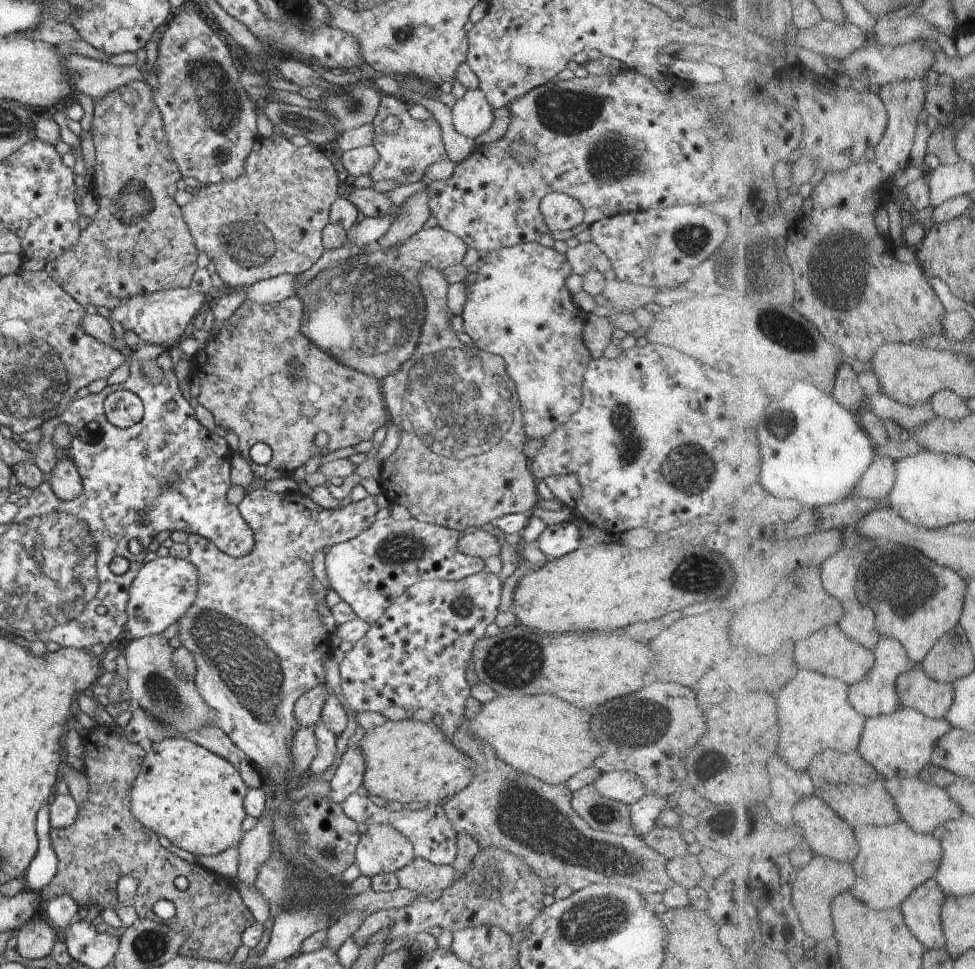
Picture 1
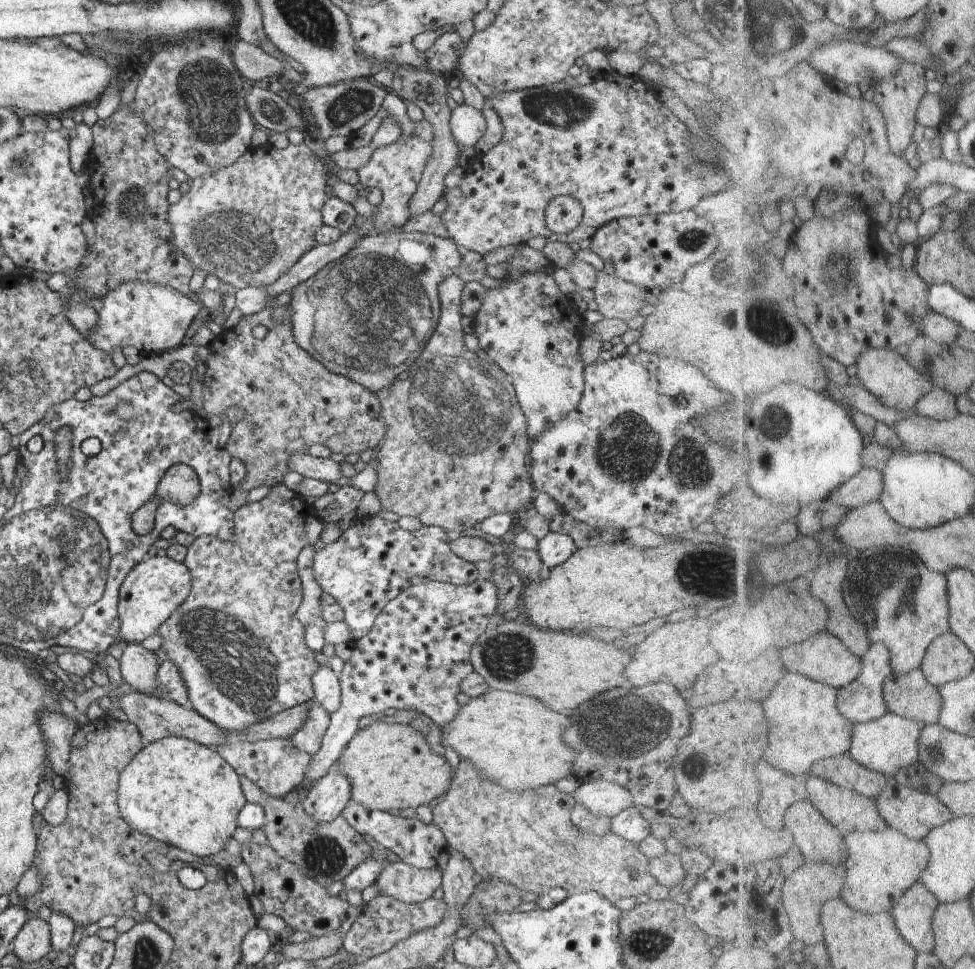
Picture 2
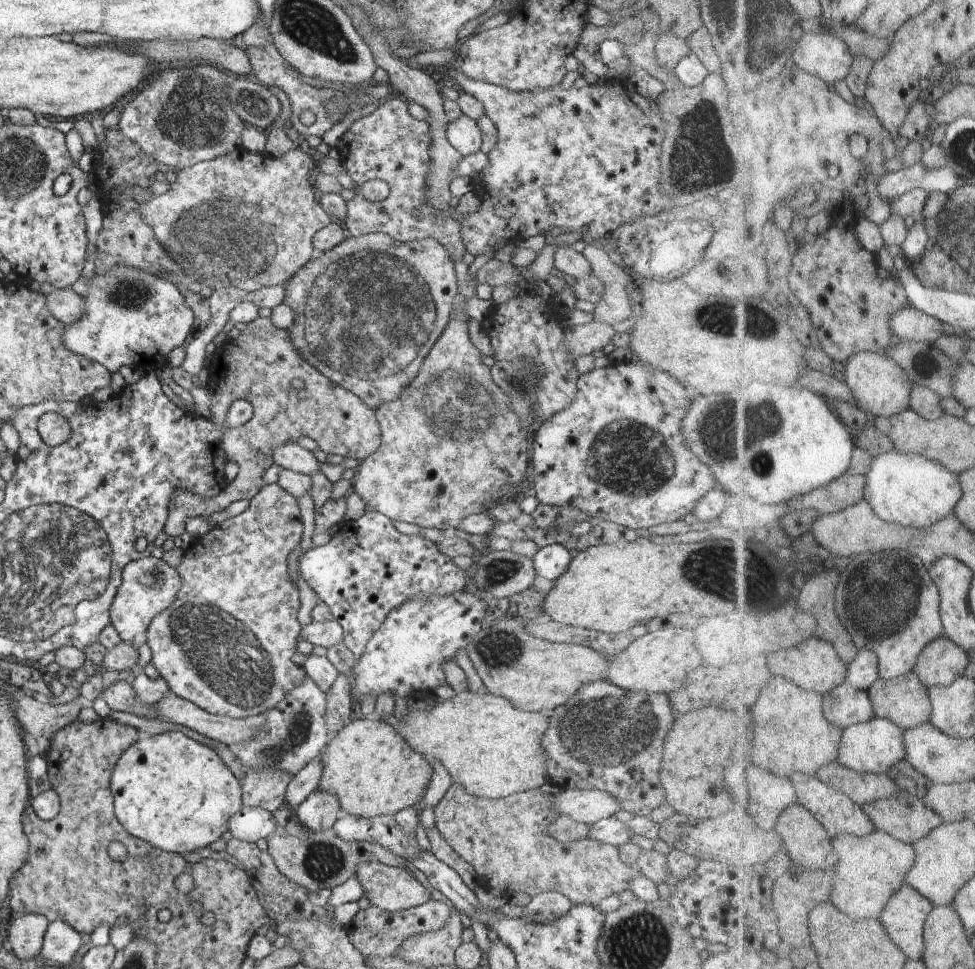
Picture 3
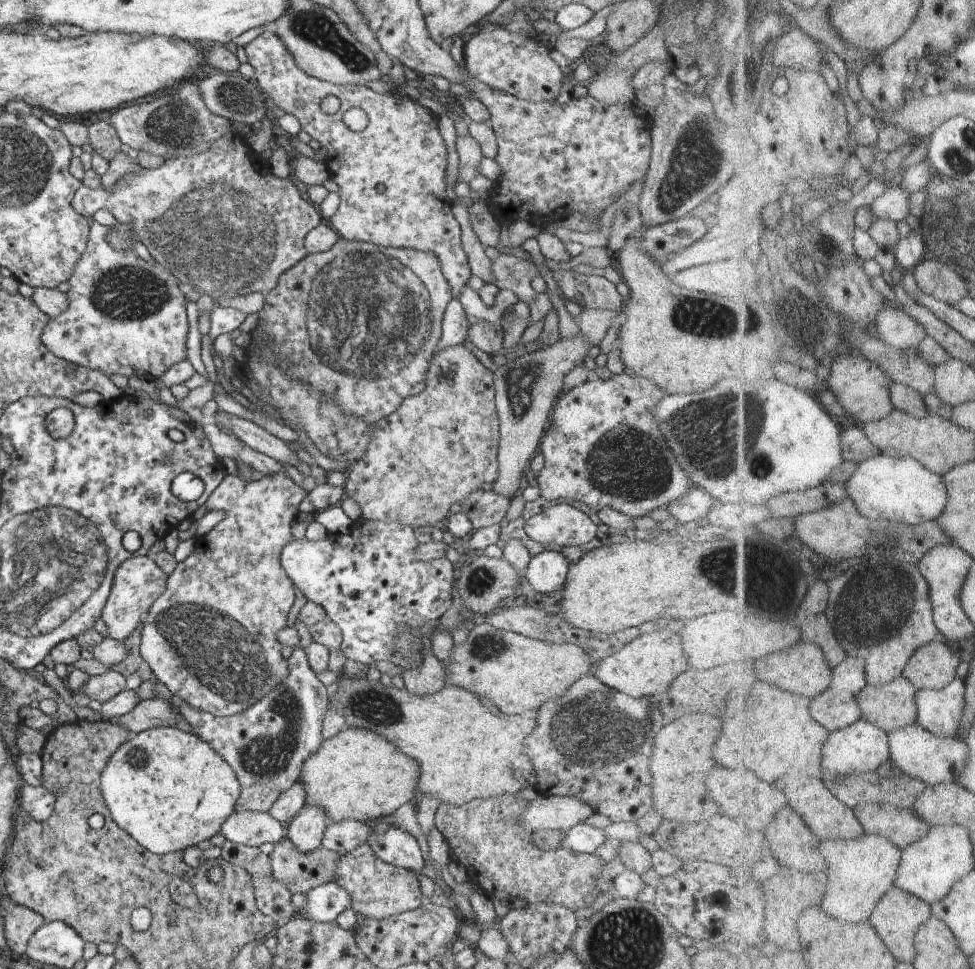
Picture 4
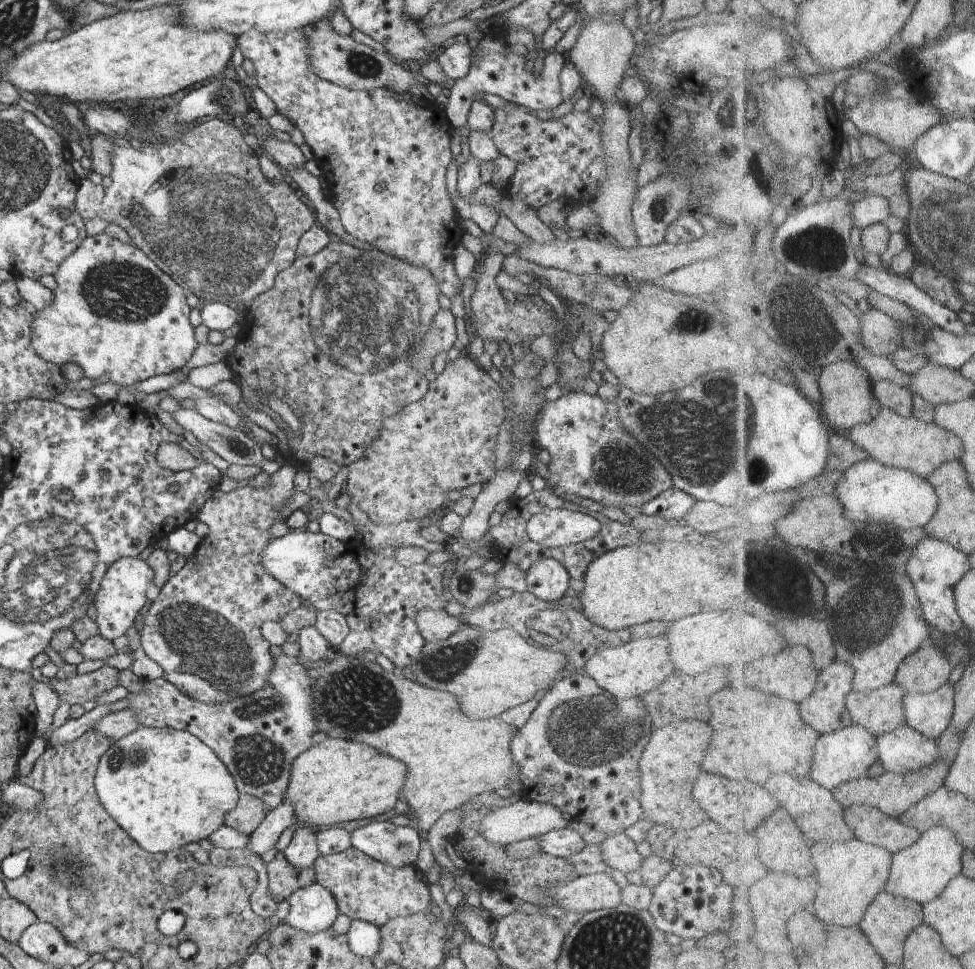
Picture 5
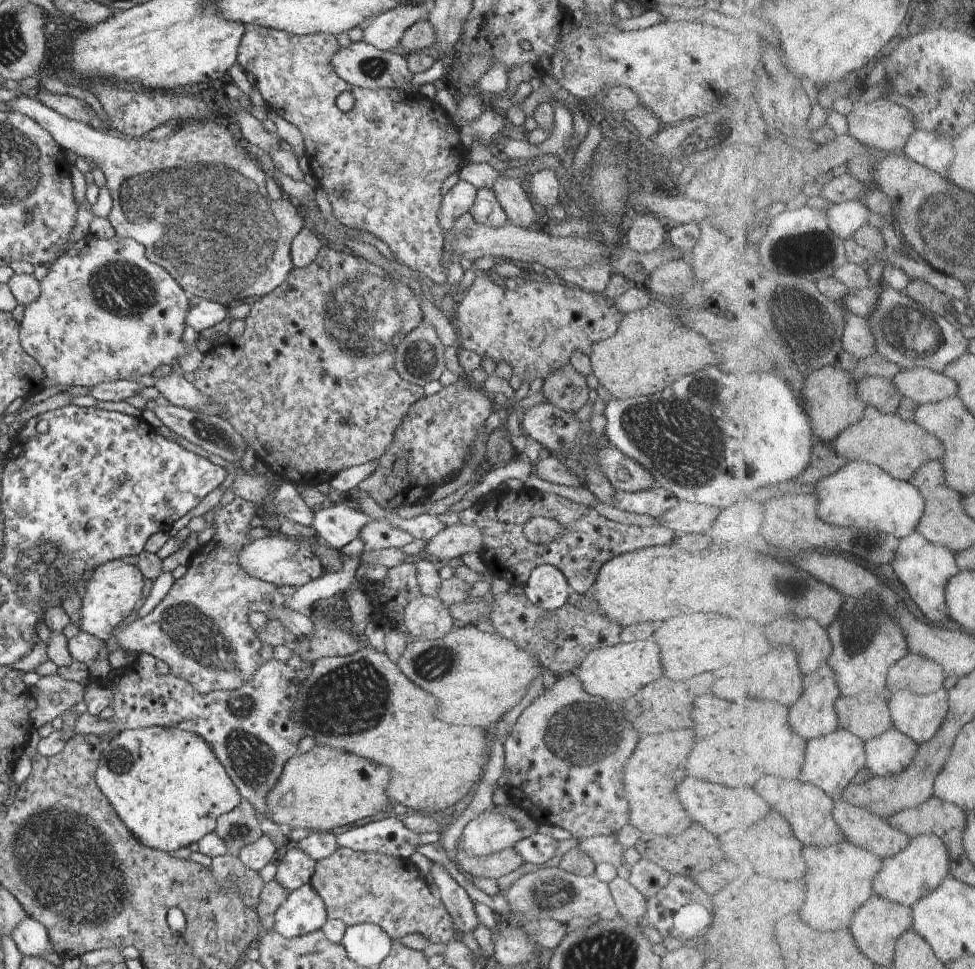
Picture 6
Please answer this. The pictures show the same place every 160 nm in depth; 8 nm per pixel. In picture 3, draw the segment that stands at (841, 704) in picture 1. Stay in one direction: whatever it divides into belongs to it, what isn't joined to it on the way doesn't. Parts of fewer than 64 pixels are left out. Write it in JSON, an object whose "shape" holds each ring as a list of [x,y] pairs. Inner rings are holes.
{"shape":[[[776,676],[768,684],[756,706],[756,720],[758,744],[754,750],[754,760],[780,776],[794,776],[796,772],[818,774],[824,764],[840,758],[844,728],[830,722],[826,716],[824,694],[810,692],[800,684],[794,684],[794,680]]]}

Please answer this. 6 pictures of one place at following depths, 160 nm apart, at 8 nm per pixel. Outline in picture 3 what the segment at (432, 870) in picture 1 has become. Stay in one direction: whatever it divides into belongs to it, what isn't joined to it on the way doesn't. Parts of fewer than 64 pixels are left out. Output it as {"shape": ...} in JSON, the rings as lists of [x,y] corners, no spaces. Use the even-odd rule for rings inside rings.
{"shape":[[[372,861],[359,864],[355,876],[359,878],[364,889],[364,894],[371,902],[370,904],[376,905],[388,912],[409,909],[424,904],[431,899],[428,888],[425,888],[416,879],[416,876],[404,867],[391,867],[381,862]]]}

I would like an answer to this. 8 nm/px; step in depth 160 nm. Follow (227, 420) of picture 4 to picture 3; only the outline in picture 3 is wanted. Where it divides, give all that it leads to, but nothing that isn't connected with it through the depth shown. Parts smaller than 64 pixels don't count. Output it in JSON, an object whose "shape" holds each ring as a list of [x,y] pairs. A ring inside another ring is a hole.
{"shape":[[[286,443],[273,451],[273,462],[282,469],[288,469],[303,475],[312,475],[320,471],[320,464],[312,451],[304,449],[298,443]]]}

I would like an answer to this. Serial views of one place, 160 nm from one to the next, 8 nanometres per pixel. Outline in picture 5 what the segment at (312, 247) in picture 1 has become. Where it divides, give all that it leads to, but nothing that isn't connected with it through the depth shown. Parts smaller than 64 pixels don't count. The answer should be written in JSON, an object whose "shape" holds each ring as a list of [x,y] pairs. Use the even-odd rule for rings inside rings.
{"shape":[[[218,118],[203,120],[174,143],[142,143],[142,146],[144,148],[139,149],[134,148],[133,144],[128,148],[116,146],[111,153],[113,172],[112,183],[109,187],[104,188],[101,184],[94,184],[88,178],[80,180],[73,207],[83,220],[87,222],[91,218],[103,218],[109,223],[121,226],[132,238],[136,247],[142,249],[146,256],[149,256],[150,260],[153,260],[154,264],[162,269],[162,272],[173,277],[187,294],[194,293],[194,296],[199,297],[202,303],[223,301],[227,305],[242,306],[242,302],[252,303],[259,294],[271,289],[274,286],[276,275],[288,268],[298,257],[297,246],[303,234],[306,234],[312,225],[317,224],[313,208],[299,192],[290,187],[290,180],[285,179],[279,184],[270,183],[260,171],[258,154],[244,142],[244,135],[241,131]]]}

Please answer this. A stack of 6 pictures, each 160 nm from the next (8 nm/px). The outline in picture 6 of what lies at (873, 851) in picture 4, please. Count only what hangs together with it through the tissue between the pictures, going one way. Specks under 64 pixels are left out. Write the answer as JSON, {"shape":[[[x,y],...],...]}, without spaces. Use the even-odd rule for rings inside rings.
{"shape":[[[844,842],[830,848],[806,848],[810,862],[810,900],[802,910],[808,924],[822,930],[844,930],[854,924],[856,914],[874,896],[874,880],[884,868],[884,858],[858,846],[856,842]]]}

